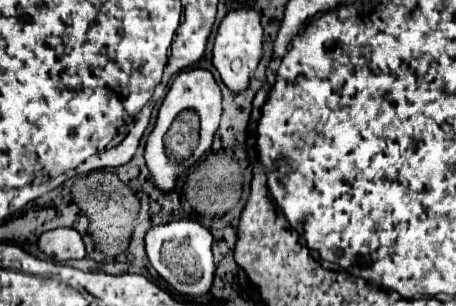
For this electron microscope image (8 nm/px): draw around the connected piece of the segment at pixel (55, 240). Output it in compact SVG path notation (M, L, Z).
M64 227L42 233L40 249L48 259L56 263L62 263L68 259L82 259L86 255L80 233L74 229L64 229Z

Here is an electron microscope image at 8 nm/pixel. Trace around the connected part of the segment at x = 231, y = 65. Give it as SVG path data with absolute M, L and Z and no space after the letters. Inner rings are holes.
M238 9L228 13L218 27L212 63L220 73L222 83L230 89L232 95L238 95L248 89L260 59L262 59L262 25L258 13L252 9Z

